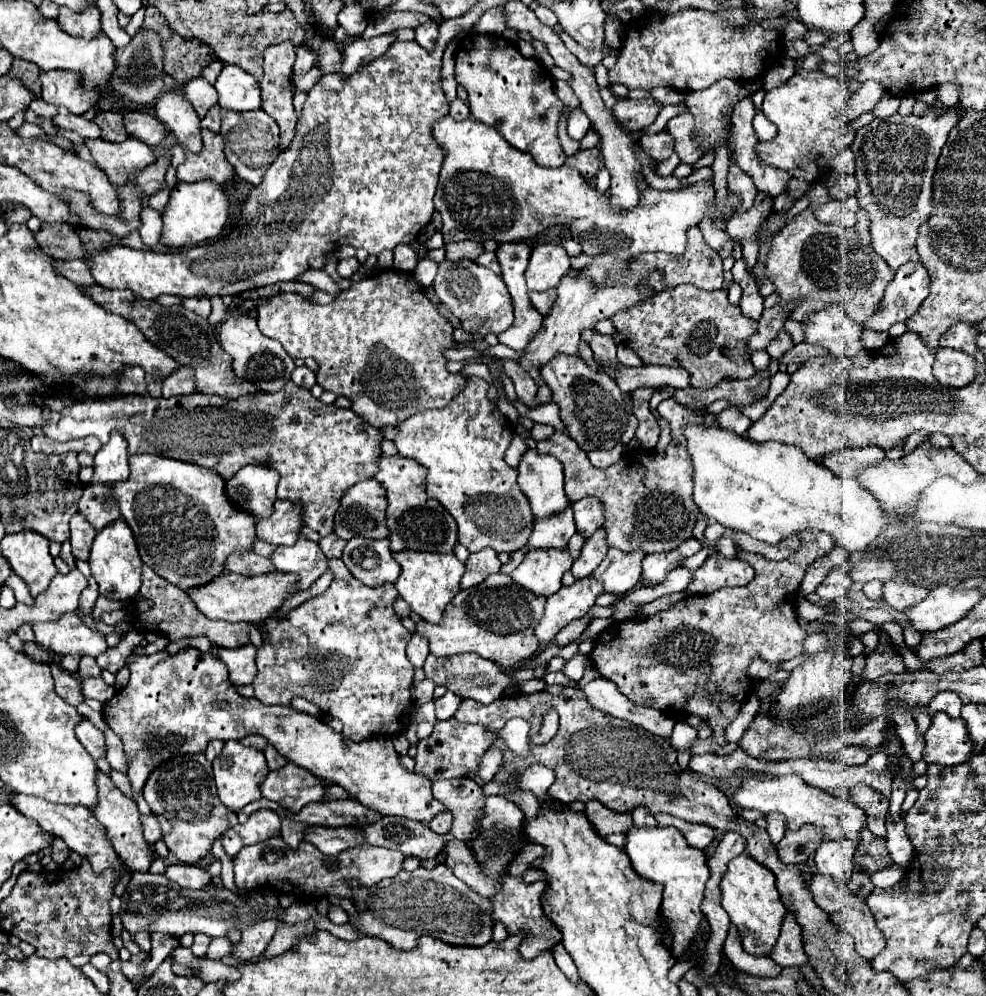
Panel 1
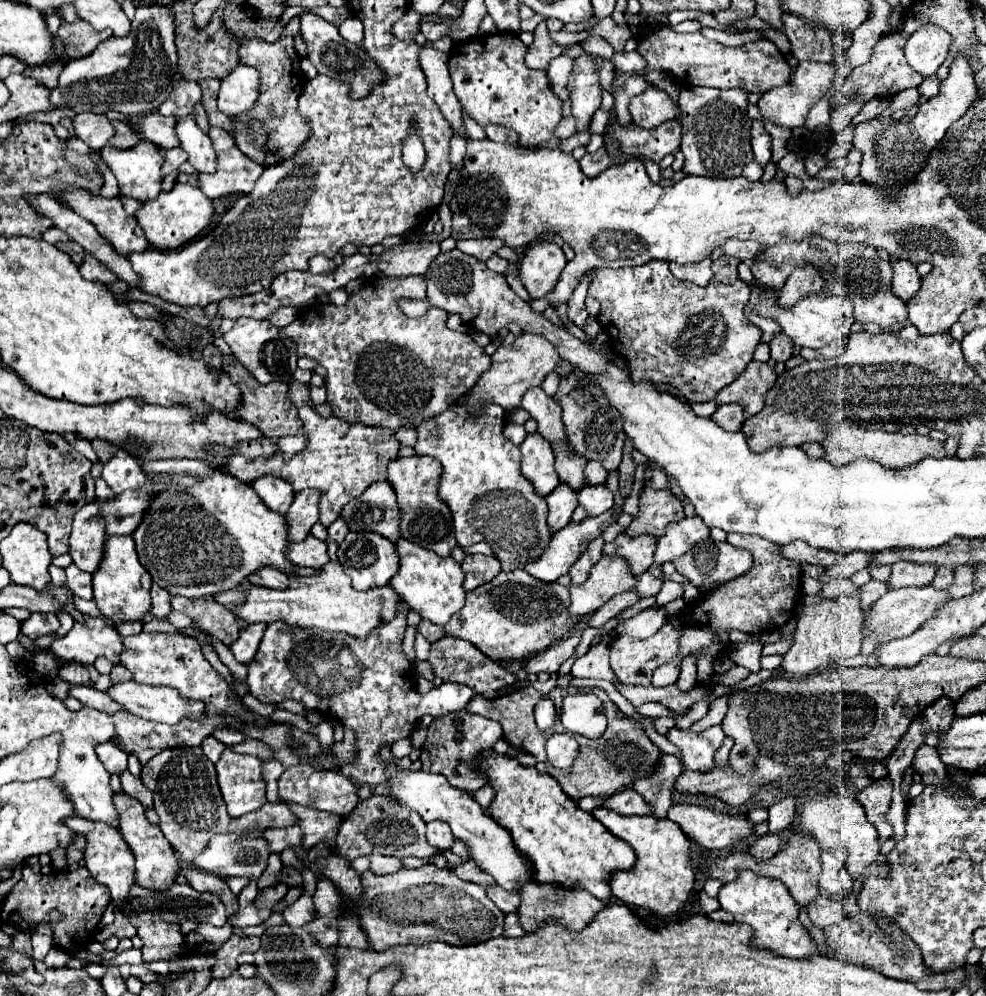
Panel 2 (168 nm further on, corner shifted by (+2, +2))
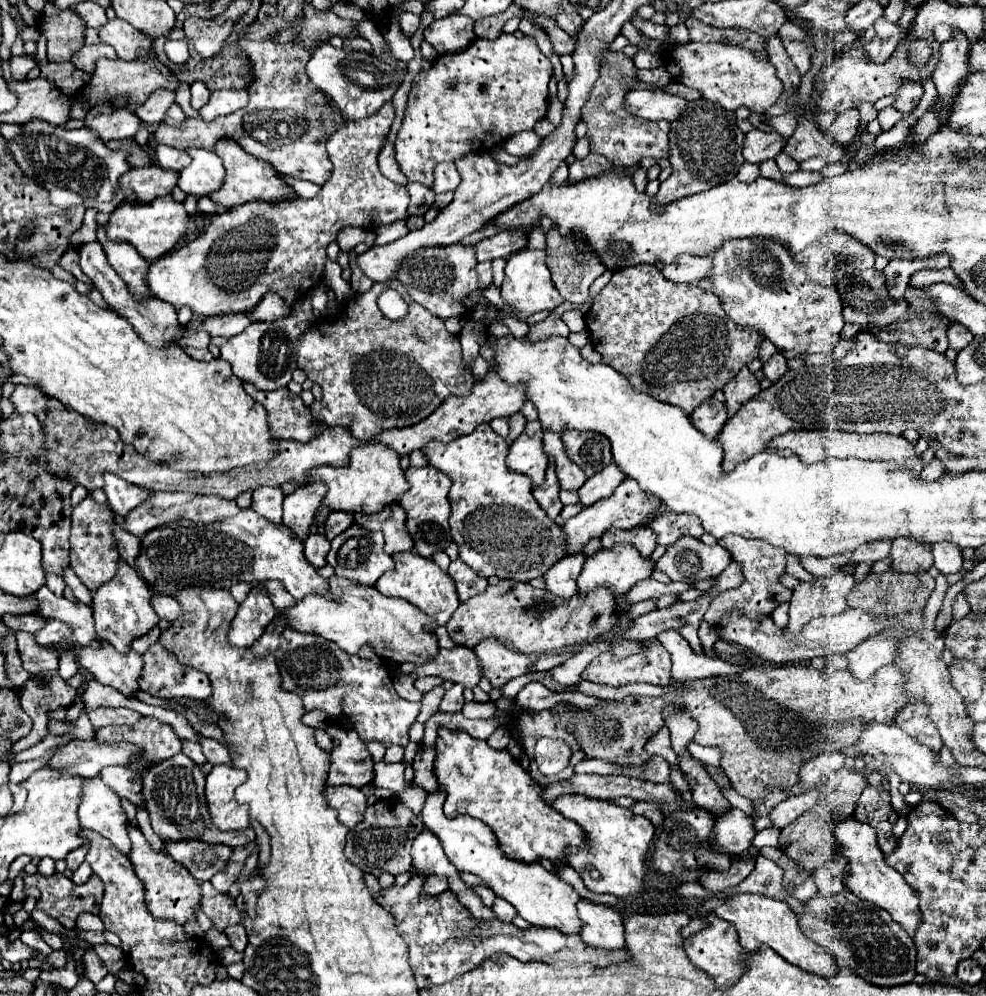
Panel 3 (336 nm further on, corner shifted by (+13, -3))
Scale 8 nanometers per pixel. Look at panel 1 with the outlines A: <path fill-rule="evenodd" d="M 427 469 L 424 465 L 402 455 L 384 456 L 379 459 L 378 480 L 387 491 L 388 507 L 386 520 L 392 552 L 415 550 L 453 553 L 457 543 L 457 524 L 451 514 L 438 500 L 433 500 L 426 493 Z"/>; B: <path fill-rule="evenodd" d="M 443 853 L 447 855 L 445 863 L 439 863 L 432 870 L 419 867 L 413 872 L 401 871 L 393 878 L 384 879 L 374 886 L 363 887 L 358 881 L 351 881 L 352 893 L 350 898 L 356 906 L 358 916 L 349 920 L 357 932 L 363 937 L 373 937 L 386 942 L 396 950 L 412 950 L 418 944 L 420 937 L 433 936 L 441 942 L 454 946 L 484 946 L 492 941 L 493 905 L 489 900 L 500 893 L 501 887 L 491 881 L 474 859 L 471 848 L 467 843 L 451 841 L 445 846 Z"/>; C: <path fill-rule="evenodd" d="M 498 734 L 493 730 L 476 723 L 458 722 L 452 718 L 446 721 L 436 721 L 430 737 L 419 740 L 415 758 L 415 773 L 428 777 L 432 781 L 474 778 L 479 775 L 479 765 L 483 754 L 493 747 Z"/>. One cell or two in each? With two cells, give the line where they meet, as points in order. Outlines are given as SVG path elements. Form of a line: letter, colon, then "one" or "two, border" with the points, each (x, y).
A: one
B: two, border (445, 862), (470, 888), (488, 899)
C: one

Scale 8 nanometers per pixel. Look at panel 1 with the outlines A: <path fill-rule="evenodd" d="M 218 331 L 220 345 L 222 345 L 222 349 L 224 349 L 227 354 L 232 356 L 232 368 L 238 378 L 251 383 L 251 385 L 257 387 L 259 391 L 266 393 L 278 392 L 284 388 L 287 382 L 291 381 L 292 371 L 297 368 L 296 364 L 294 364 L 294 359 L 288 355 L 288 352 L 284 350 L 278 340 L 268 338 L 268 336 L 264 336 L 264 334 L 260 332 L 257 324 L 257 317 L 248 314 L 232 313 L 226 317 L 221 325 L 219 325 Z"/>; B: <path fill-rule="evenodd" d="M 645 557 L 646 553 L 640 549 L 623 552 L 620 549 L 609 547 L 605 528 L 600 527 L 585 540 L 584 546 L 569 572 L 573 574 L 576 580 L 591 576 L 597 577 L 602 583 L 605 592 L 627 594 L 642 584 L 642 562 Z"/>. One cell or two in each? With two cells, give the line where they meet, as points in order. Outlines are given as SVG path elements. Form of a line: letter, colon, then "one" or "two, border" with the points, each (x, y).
A: one
B: two, border (609, 547), (596, 567), (594, 575)

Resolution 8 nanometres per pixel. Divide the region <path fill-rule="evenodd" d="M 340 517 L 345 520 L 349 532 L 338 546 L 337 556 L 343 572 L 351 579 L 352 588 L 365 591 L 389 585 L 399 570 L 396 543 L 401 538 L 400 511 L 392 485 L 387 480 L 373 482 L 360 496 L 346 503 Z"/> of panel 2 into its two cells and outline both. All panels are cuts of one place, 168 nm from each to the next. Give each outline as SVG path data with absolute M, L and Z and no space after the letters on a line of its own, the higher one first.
M387 480L373 482L360 496L347 502L343 510L341 510L340 517L345 520L349 531L356 533L375 532L390 540L394 545L401 538L399 535L400 511L397 496L392 489L392 485Z
M349 531L337 550L339 564L351 579L351 586L355 590L365 591L387 586L392 577L398 573L400 563L396 545L375 532Z

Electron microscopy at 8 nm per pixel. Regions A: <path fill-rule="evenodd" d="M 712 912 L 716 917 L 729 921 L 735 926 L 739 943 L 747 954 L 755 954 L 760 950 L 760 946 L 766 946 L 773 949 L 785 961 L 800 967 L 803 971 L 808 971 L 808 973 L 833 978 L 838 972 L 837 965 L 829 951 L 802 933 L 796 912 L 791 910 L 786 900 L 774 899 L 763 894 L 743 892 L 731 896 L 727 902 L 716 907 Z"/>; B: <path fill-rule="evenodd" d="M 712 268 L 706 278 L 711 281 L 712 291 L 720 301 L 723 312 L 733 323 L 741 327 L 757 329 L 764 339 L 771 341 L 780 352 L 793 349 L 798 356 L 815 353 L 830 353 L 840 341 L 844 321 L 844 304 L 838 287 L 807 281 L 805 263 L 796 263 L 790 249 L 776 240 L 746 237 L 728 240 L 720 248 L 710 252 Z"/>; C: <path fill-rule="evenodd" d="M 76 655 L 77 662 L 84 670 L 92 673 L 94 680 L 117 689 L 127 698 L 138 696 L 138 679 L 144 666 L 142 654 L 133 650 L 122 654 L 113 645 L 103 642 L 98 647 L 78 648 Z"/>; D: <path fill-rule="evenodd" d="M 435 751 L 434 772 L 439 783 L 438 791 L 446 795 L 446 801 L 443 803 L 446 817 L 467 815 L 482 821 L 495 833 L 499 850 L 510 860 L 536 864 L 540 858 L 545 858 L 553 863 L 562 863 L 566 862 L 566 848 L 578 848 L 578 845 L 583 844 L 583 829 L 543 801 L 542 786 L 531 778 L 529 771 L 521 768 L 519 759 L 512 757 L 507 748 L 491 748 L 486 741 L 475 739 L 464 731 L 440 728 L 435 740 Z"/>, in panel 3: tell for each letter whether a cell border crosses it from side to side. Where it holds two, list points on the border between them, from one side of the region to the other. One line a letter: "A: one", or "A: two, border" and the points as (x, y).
A: one
B: one
C: one
D: one

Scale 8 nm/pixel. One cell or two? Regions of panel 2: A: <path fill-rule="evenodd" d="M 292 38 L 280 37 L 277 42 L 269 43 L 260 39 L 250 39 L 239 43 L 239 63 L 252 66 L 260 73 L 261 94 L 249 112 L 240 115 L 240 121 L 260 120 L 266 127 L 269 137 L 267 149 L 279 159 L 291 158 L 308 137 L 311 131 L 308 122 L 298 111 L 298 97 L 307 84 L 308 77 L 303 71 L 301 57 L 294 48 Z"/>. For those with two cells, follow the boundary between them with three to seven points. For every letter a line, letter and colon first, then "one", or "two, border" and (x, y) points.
A: one

